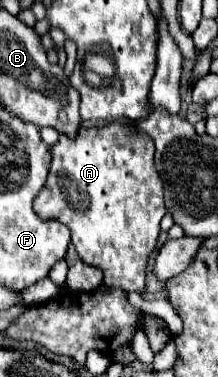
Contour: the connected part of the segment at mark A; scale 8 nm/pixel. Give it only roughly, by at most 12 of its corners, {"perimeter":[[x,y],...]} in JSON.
{"perimeter":[[129,123],[59,135],[39,219],[143,293],[163,181]]}

